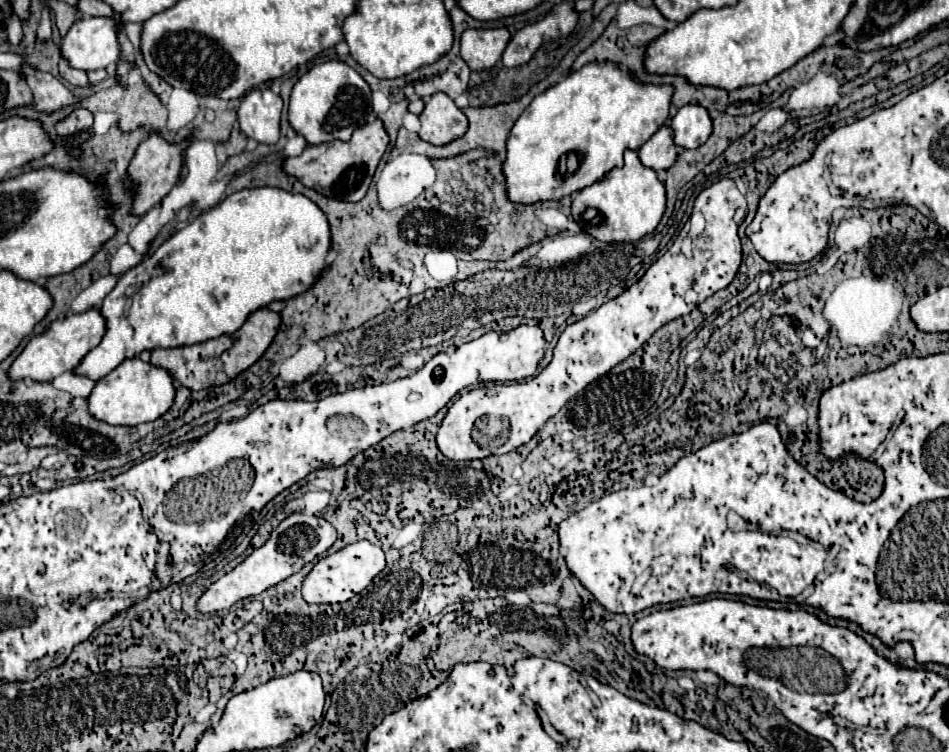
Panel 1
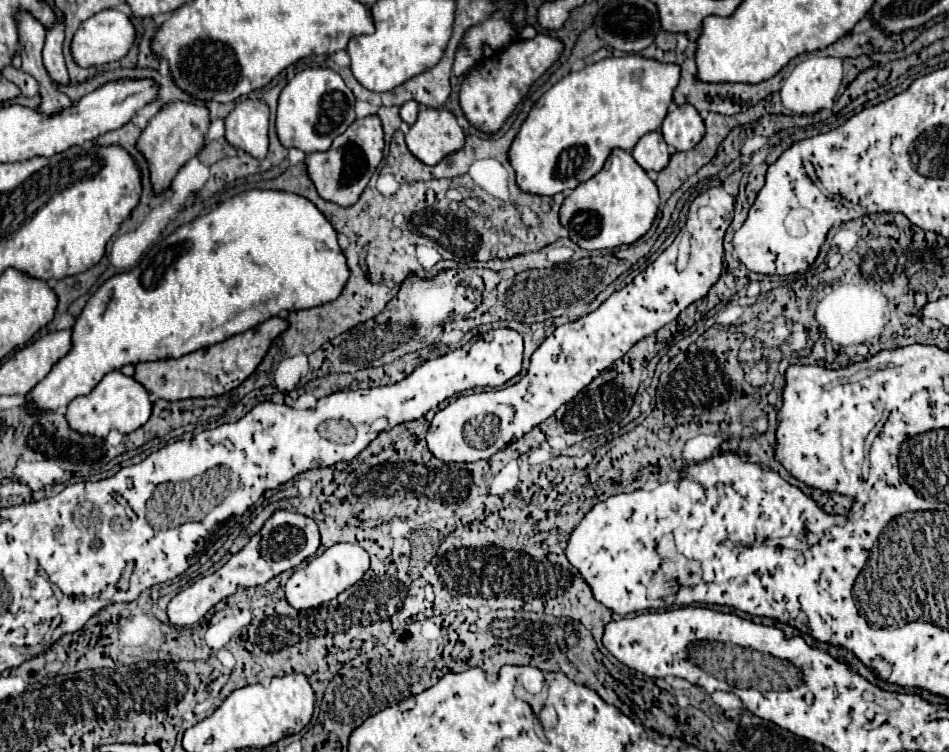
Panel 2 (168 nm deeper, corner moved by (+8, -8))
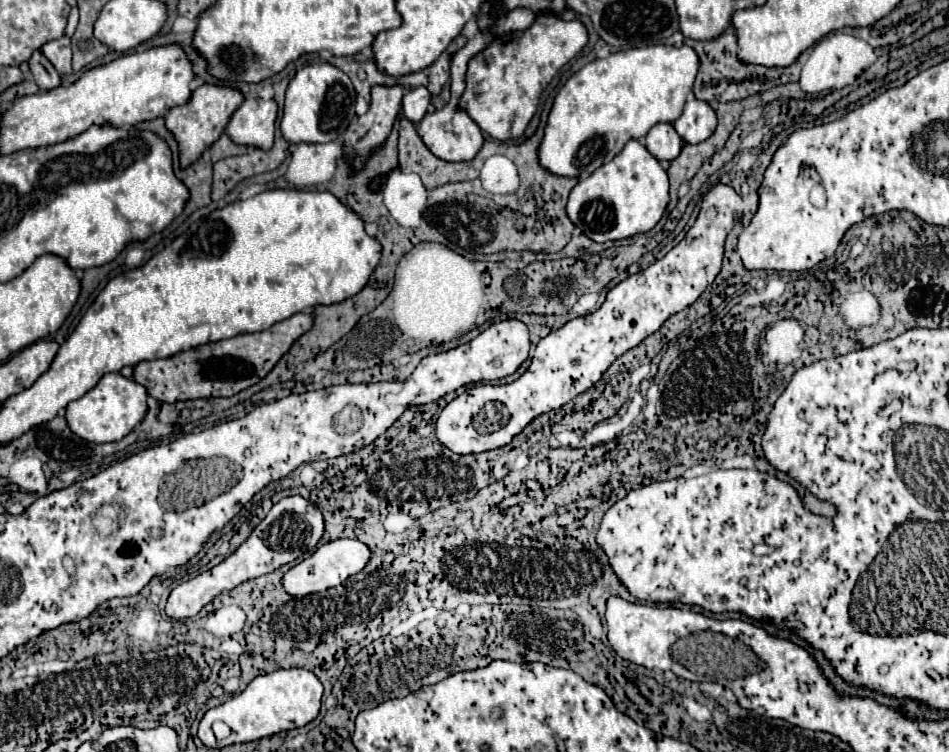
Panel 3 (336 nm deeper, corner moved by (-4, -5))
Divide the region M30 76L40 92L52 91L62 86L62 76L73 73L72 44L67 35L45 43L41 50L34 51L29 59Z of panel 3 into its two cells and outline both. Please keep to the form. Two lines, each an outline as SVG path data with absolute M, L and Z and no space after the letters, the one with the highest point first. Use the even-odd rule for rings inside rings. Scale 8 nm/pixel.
M67 35L45 43L45 45L41 47L41 53L51 61L51 64L54 65L55 69L57 69L62 76L73 73L72 44L71 38L67 37Z
M41 50L34 51L29 59L30 76L34 78L40 92L52 91L62 86L62 74L59 74L51 61L41 53Z

